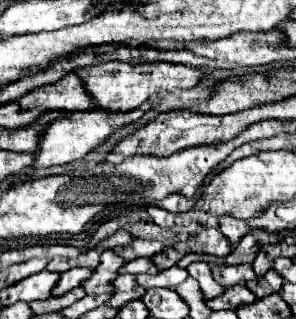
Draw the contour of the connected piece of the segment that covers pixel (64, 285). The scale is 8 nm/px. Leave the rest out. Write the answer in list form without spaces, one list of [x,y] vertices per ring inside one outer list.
[[[75,267],[75,269],[69,269],[69,271],[61,273],[61,277],[59,277],[57,285],[53,287],[51,295],[67,293],[69,289],[81,285],[81,281],[85,281],[85,277],[91,277],[91,273],[93,273],[93,269],[81,269],[81,267]]]

